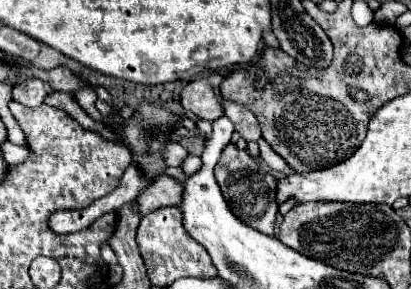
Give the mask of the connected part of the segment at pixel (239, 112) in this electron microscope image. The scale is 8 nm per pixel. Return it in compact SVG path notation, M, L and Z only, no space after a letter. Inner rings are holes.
M220 97L220 103L222 103L222 109L224 109L224 115L234 123L236 131L238 131L246 141L258 141L258 139L262 137L262 135L260 135L258 119L256 119L256 115L254 115L248 107L244 107L244 105L236 103L236 101L222 99L222 97Z

